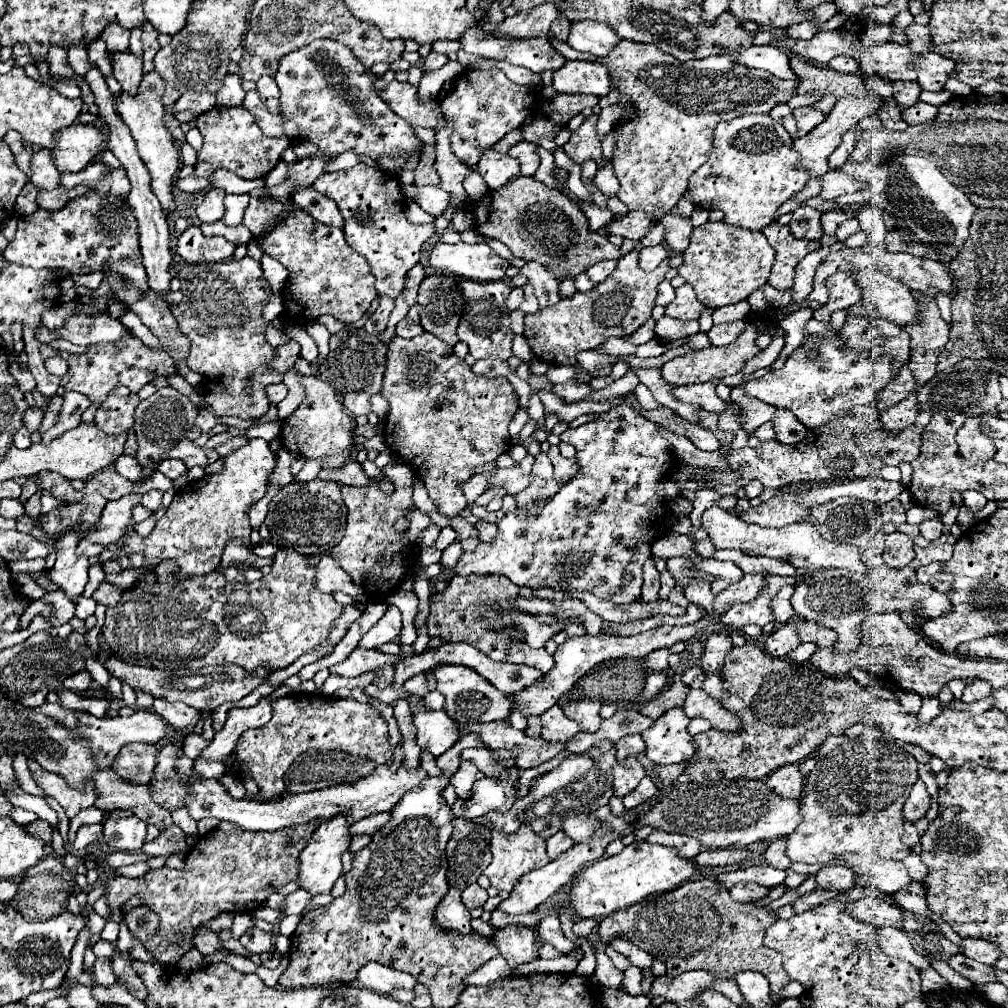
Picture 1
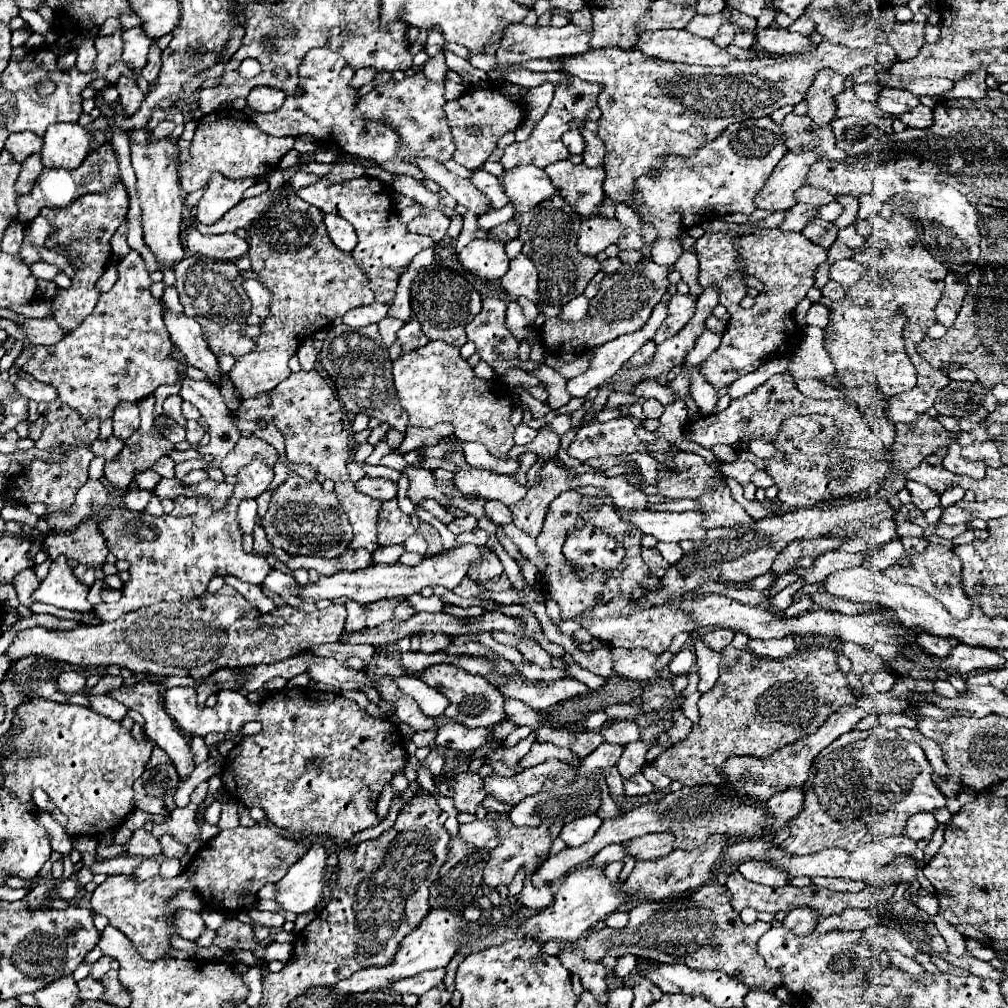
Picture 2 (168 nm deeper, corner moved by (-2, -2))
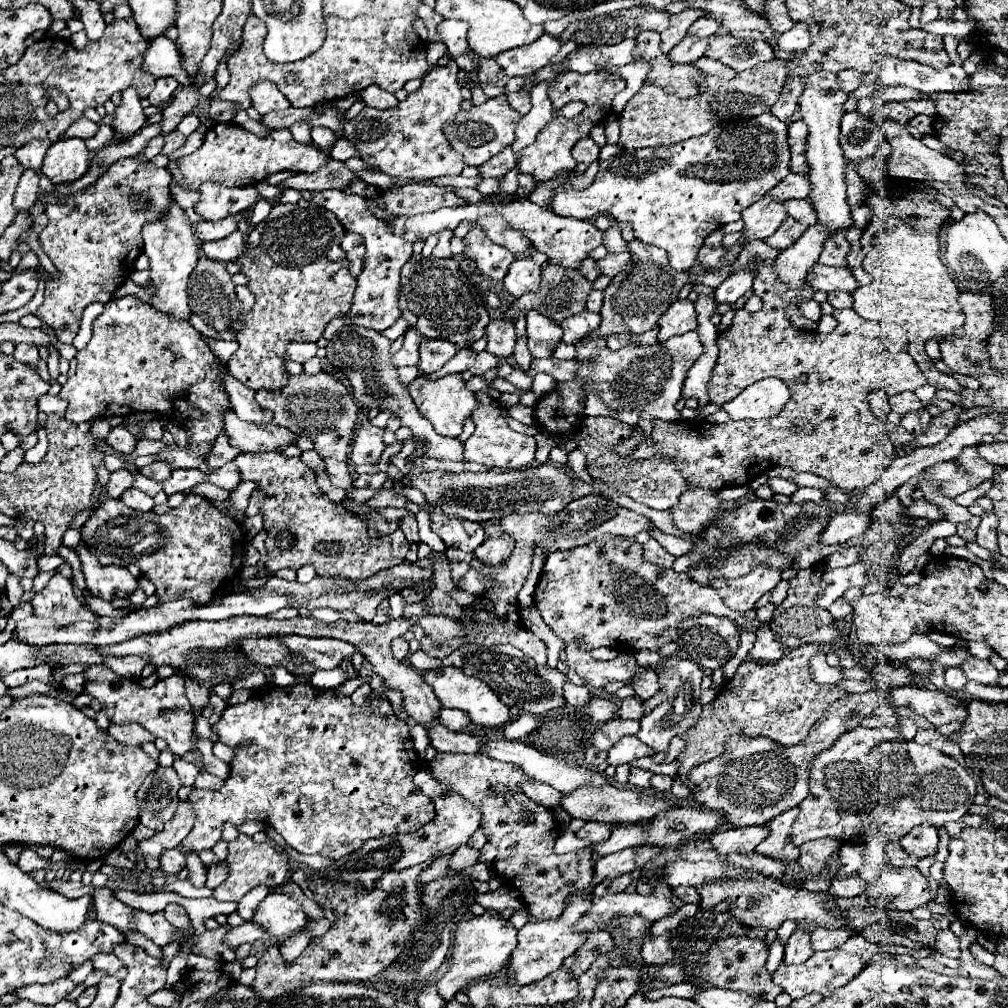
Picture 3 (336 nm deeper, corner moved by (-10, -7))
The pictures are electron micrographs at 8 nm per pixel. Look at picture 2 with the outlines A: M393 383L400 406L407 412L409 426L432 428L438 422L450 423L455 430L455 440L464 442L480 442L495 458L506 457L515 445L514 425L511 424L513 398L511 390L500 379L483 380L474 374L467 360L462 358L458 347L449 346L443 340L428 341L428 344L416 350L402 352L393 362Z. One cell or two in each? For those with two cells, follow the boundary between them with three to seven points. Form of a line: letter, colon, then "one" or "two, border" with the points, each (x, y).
A: one

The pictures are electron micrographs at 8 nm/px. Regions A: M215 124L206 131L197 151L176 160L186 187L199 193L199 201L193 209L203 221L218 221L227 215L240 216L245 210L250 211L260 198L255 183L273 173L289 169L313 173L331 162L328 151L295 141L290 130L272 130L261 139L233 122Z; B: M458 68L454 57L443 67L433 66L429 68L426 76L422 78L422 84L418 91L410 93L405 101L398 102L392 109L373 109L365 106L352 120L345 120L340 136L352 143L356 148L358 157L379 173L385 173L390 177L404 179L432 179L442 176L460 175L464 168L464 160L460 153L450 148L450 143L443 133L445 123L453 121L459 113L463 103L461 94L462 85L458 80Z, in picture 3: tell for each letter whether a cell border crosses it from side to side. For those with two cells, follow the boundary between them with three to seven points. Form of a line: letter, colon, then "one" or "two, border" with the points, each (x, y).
A: two, border (253, 186), (226, 186), (223, 183), (208, 180), (197, 190)
B: one

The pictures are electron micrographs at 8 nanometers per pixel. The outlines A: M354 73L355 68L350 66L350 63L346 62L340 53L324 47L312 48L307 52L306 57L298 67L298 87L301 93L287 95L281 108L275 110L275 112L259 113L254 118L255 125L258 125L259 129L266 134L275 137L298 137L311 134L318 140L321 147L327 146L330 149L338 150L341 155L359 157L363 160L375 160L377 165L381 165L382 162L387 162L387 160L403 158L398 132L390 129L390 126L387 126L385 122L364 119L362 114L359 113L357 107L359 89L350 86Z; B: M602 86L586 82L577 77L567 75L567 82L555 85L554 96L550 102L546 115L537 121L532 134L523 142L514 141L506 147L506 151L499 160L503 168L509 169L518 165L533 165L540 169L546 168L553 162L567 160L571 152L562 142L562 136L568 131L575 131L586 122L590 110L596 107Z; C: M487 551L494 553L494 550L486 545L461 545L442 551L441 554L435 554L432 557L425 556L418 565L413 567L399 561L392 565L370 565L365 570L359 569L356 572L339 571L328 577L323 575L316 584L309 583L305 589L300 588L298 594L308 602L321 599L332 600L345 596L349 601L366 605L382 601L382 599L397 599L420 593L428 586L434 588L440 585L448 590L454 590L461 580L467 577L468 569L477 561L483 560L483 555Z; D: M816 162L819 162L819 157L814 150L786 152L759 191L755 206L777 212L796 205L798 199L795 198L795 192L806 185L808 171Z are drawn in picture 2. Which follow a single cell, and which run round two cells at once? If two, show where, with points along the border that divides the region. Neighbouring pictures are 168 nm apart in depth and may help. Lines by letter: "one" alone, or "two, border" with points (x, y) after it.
A: one
B: one
C: one
D: one

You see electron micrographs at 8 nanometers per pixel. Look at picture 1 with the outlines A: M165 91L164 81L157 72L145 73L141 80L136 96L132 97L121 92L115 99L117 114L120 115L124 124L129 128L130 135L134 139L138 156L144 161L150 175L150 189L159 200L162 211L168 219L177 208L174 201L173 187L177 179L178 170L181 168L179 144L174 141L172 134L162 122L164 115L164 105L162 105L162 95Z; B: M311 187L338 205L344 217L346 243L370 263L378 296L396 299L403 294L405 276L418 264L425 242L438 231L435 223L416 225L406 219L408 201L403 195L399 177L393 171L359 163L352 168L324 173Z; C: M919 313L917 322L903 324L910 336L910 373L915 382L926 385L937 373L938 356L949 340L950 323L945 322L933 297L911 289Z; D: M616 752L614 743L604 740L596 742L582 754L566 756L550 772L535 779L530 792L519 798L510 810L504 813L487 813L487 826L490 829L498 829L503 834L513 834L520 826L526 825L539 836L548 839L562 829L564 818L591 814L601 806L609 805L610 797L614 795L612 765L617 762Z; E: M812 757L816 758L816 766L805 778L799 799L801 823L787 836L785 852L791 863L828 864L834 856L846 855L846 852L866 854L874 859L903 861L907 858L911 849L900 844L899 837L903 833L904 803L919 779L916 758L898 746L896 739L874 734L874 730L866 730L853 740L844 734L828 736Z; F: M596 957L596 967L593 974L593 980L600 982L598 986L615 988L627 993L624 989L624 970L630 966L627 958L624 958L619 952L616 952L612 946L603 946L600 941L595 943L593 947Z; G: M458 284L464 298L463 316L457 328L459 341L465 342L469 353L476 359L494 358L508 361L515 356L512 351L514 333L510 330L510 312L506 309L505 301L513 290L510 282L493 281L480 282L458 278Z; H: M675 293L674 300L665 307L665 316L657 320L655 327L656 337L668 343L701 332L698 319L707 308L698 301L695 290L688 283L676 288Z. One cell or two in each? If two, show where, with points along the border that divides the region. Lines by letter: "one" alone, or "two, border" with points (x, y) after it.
A: one
B: one
C: one
D: one
E: one
F: two, border (605, 947), (604, 952), (609, 960), (622, 971)
G: one
H: two, border (665, 316), (668, 315), (672, 318), (684, 320), (697, 320)

